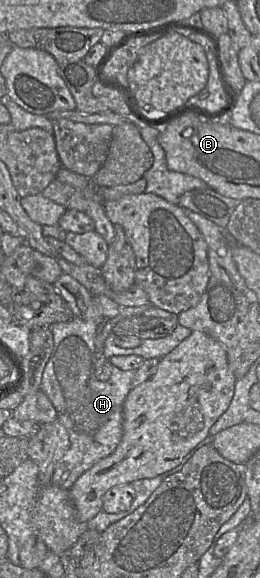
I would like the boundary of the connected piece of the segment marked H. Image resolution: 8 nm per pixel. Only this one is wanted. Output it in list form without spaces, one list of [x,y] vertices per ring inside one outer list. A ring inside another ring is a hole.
[[[73,318],[68,322],[58,322],[50,326],[53,336],[53,350],[44,368],[40,390],[44,392],[52,402],[58,420],[64,425],[69,434],[70,448],[56,463],[51,478],[51,484],[58,481],[62,487],[68,485],[68,490],[74,482],[99,460],[111,455],[121,441],[123,435],[123,404],[133,389],[131,386],[136,370],[123,371],[112,365],[109,360],[106,364],[111,371],[107,381],[100,381],[95,376],[95,362],[97,350],[95,350],[95,336],[98,320],[83,320]]]

